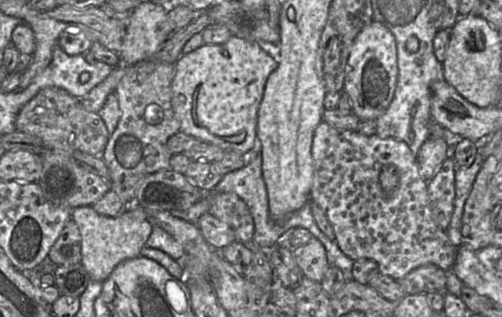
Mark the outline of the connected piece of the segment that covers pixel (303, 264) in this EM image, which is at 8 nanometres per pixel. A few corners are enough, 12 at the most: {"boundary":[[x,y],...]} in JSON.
{"boundary":[[312,237],[292,251],[303,276],[321,283],[329,266]]}

